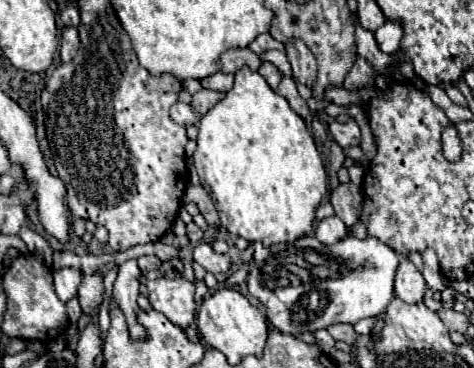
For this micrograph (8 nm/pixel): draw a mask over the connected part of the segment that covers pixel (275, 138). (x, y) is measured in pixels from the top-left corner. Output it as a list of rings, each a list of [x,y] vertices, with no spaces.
[[[249,68],[237,70],[233,88],[201,118],[193,160],[201,186],[211,194],[221,226],[225,226],[229,234],[241,236],[247,242],[261,242],[265,248],[279,242],[295,242],[297,238],[313,234],[315,210],[329,190],[321,156],[305,122],[257,72],[251,72]]]

